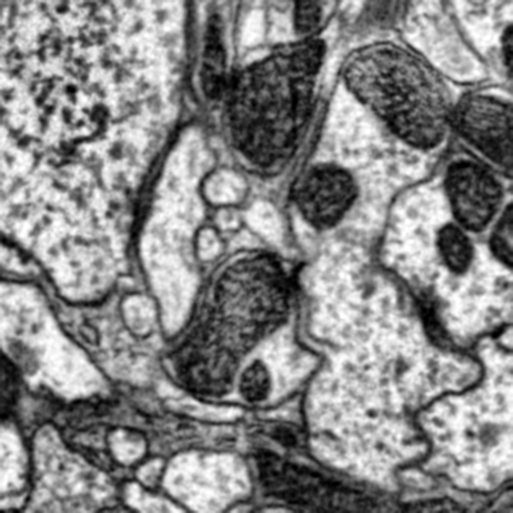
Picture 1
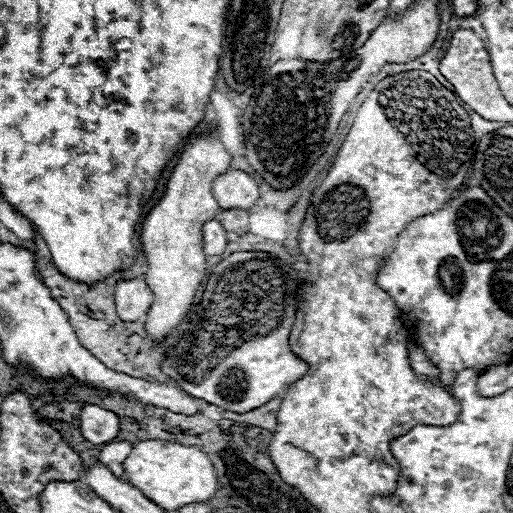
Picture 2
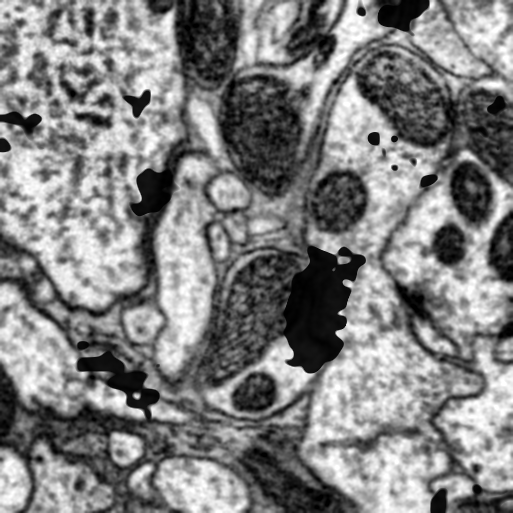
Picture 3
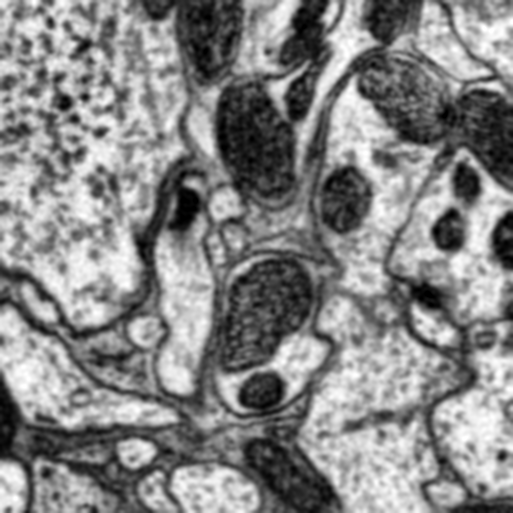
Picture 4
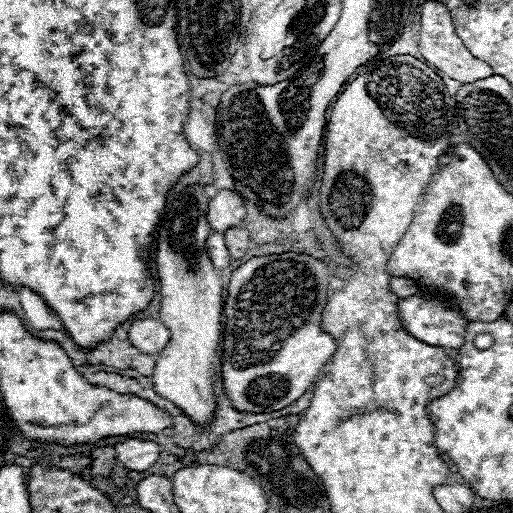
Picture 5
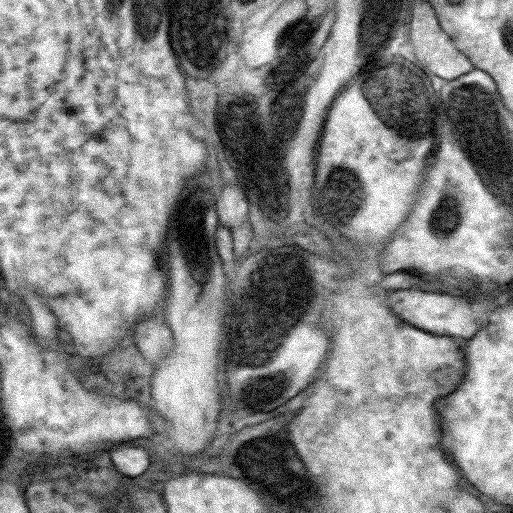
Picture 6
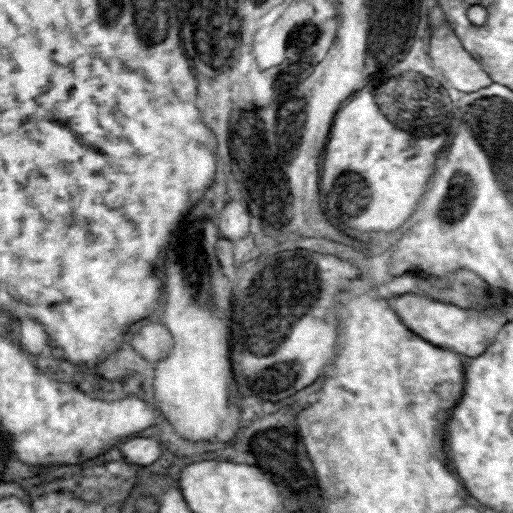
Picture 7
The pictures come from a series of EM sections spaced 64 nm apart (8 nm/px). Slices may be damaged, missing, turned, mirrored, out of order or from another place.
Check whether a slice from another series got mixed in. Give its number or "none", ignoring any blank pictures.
none

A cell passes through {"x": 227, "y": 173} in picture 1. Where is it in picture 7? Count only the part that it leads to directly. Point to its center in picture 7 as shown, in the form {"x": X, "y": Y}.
{"x": 234, "y": 223}

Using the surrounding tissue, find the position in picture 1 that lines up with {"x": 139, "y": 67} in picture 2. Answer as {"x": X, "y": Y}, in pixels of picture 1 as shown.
{"x": 108, "y": 90}

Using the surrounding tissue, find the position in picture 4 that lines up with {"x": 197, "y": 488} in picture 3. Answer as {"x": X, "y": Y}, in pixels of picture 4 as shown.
{"x": 210, "y": 489}

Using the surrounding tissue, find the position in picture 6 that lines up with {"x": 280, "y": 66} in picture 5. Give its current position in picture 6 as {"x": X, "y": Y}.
{"x": 276, "y": 70}

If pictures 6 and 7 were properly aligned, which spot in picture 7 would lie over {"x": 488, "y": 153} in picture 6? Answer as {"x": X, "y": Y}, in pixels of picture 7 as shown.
{"x": 502, "y": 147}

